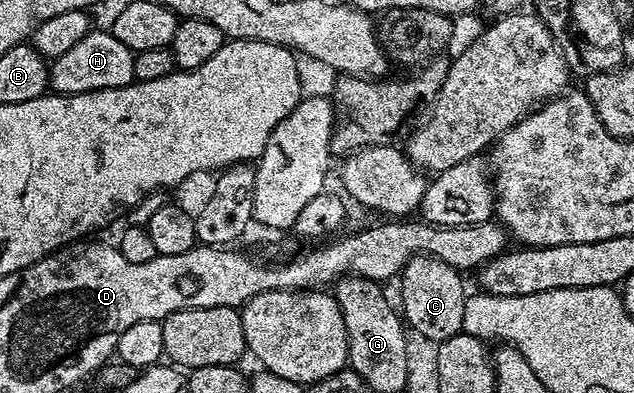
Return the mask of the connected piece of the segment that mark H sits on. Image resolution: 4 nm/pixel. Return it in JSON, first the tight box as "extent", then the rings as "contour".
{"extent":[48,29,136,95],"contour":[[[94,29],[72,46],[62,57],[51,60],[48,69],[48,81],[51,90],[58,95],[77,95],[90,93],[102,89],[126,87],[134,80],[134,61],[136,52],[131,51],[118,37],[114,37],[111,30]]]}

